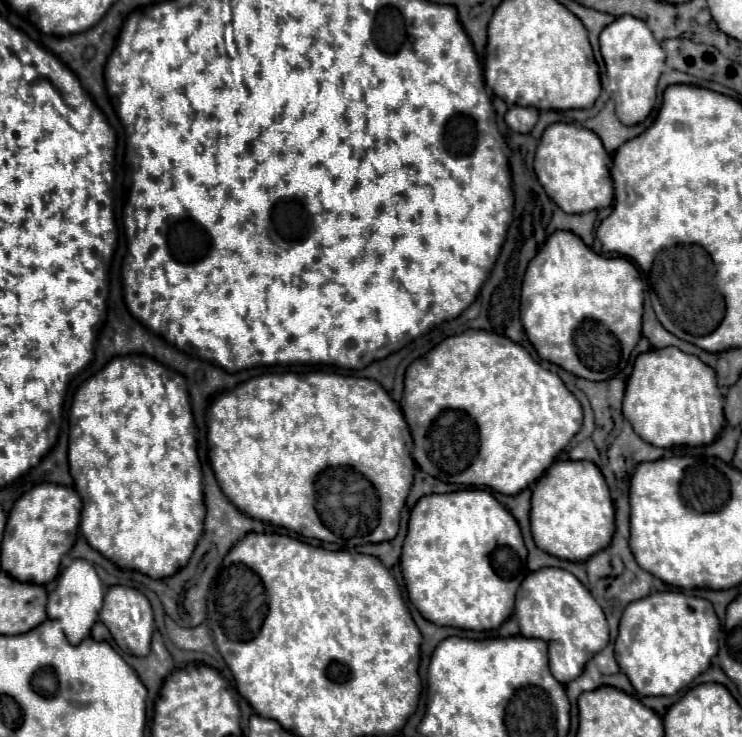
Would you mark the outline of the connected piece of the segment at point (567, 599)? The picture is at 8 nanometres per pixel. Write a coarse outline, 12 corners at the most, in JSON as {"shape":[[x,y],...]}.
{"shape":[[571,572],[521,582],[521,636],[549,642],[561,684],[609,644],[601,606]]}

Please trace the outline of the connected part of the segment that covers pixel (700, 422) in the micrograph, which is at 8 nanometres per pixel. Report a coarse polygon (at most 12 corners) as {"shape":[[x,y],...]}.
{"shape":[[649,350],[623,416],[653,446],[711,444],[723,428],[713,368]]}

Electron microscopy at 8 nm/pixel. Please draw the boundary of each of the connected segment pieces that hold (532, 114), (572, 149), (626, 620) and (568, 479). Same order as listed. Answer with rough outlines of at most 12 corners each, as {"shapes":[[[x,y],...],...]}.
{"shapes":[[[513,106],[505,122],[513,132],[531,132],[539,112]],[[545,128],[535,174],[567,214],[613,202],[611,156],[587,128]],[[655,592],[625,608],[615,660],[641,696],[709,668],[709,600]],[[555,462],[531,496],[543,552],[585,562],[615,508],[593,462]]]}

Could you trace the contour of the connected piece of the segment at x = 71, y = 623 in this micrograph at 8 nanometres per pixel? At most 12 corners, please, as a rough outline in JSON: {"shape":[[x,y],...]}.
{"shape":[[87,560],[57,578],[47,616],[71,644],[91,634],[103,606],[101,580]]}

